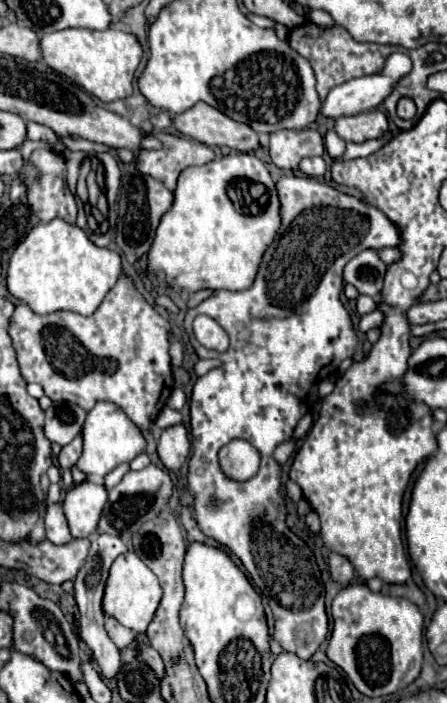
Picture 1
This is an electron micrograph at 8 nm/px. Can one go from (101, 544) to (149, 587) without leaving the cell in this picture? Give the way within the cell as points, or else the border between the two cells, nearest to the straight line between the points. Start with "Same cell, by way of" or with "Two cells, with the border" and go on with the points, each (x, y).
Two cells, with the border (107, 616), (104, 613), (102, 601), (110, 567), (112, 567), (114, 561), (122, 553), (129, 551), (131, 548)

